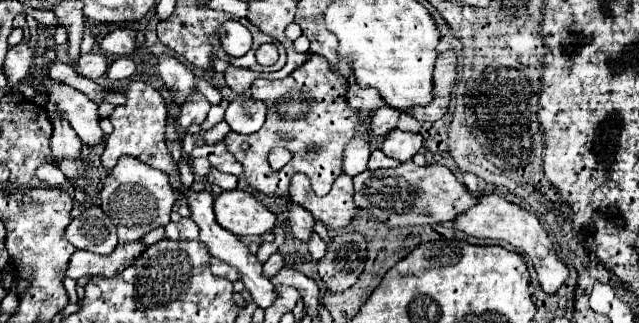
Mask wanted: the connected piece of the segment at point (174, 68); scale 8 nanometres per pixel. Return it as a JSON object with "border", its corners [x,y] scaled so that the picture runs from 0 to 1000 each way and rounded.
{"border":[[[252,167],[246,173],[246,211],[249,211],[249,241],[255,260],[274,285],[277,322],[286,322],[293,310],[293,291],[305,285],[305,254],[302,254],[302,223],[286,204],[277,180]]]}

